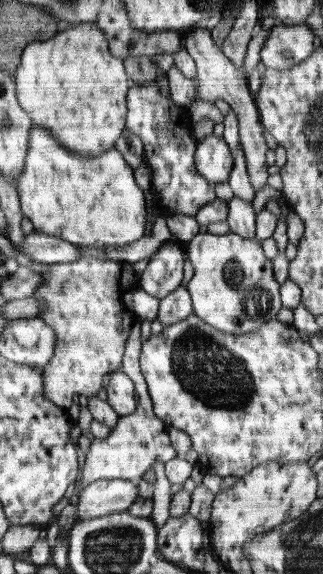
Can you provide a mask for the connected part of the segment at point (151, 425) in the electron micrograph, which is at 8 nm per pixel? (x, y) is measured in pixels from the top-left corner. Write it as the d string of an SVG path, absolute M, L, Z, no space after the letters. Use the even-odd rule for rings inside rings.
M136 317L134 327L126 342L125 354L120 369L130 376L134 382L135 392L138 395L137 408L130 415L121 416L108 437L94 438L85 455L84 468L82 468L82 487L98 480L127 479L138 481L145 473L153 469L157 461L165 463L177 456L177 451L171 444L168 427L153 412L153 403L147 390L145 377L139 366L141 354L140 324L141 319Z

